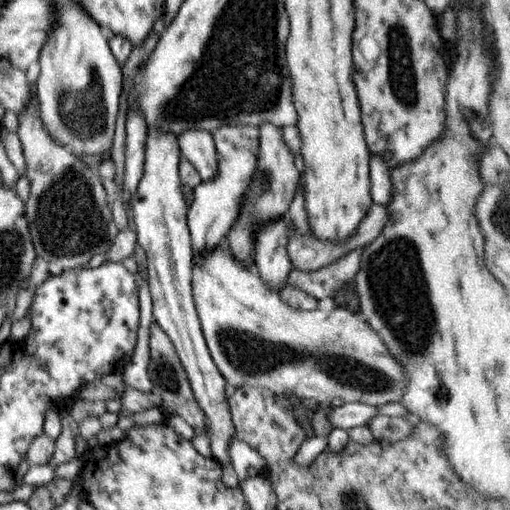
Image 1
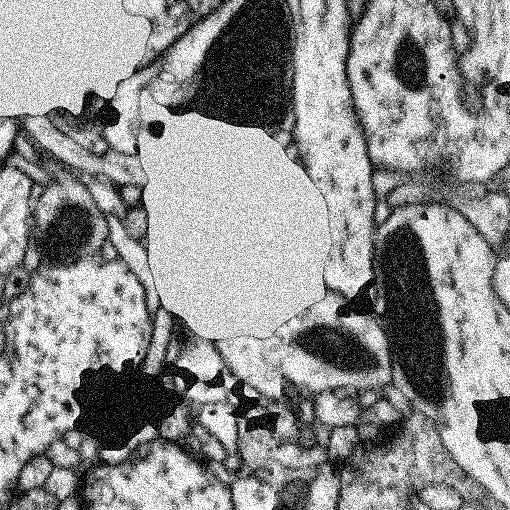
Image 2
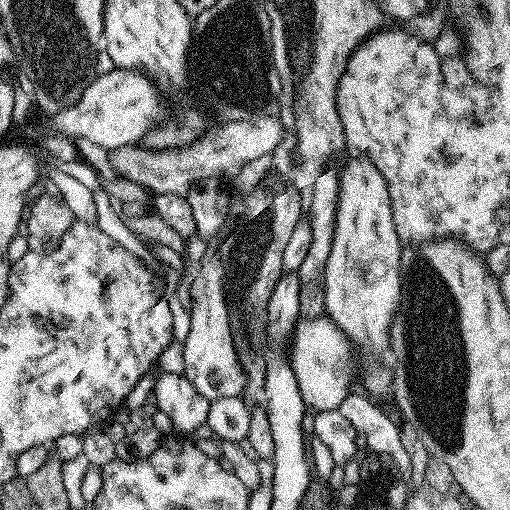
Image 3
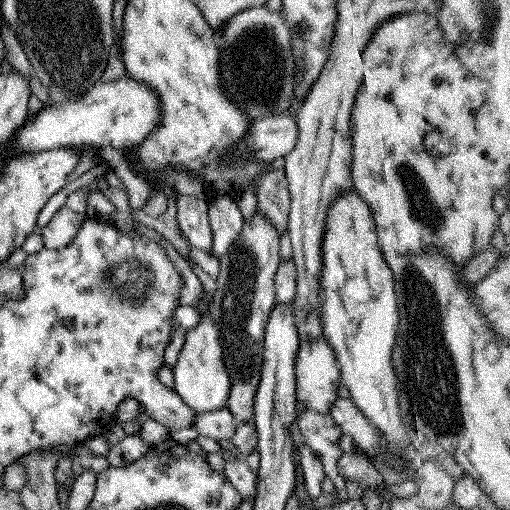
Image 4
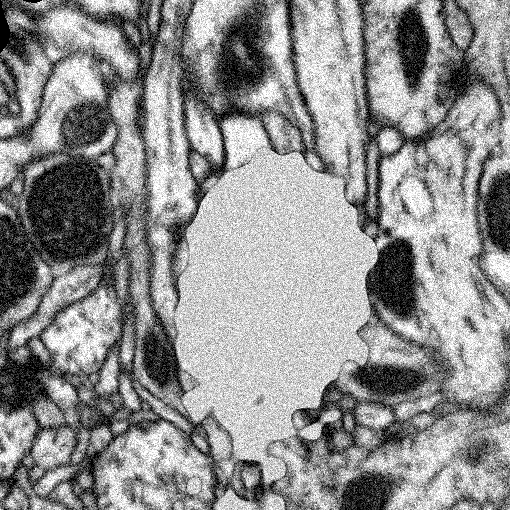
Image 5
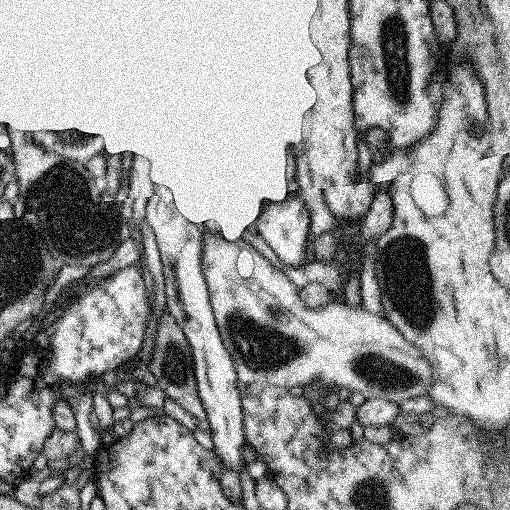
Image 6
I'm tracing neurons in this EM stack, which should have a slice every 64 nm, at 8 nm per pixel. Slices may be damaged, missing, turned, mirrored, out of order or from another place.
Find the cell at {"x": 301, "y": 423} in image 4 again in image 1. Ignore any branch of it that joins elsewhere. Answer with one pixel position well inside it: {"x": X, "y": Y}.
{"x": 354, "y": 414}

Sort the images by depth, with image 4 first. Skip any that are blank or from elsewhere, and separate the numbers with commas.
4, 3, 2, 1, 6, 5

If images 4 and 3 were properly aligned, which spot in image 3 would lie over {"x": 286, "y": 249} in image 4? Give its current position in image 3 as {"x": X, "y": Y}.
{"x": 303, "y": 225}

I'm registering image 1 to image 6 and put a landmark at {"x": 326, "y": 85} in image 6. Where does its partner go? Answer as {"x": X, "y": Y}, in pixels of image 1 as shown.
{"x": 335, "y": 84}

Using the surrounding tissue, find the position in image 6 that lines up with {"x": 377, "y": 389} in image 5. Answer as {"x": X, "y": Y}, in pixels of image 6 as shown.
{"x": 388, "y": 385}

